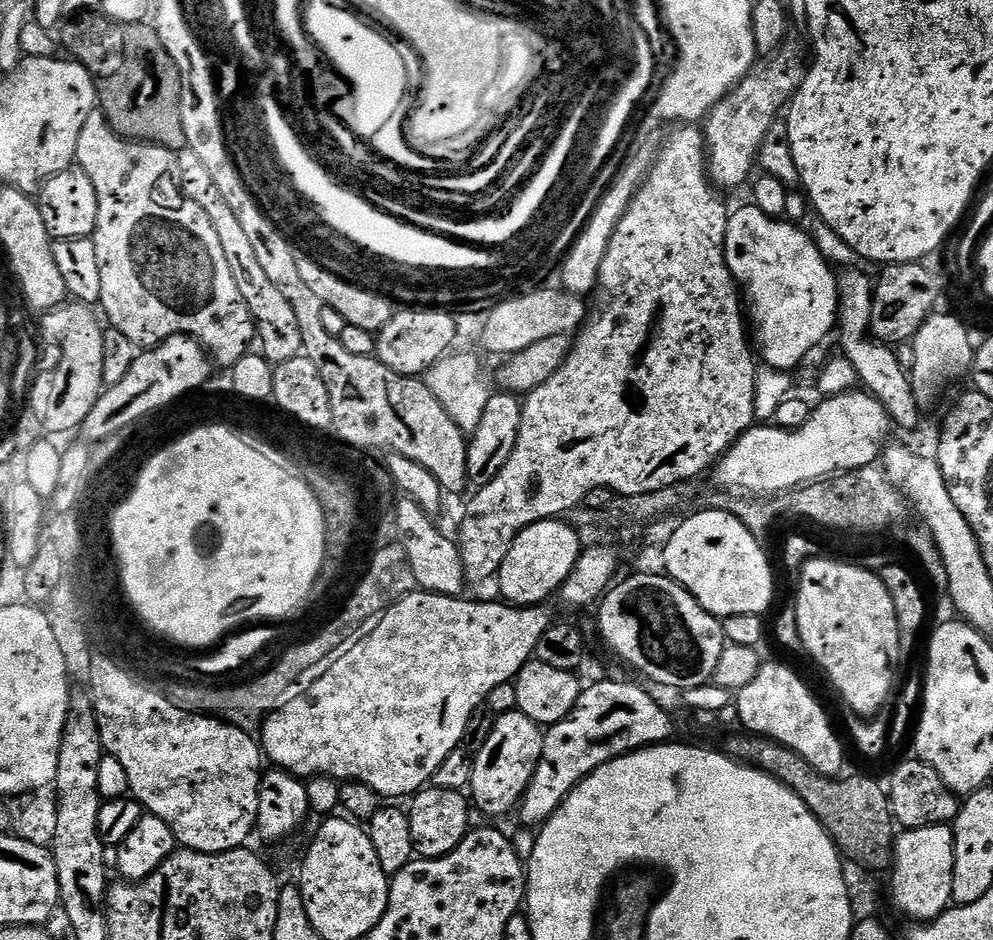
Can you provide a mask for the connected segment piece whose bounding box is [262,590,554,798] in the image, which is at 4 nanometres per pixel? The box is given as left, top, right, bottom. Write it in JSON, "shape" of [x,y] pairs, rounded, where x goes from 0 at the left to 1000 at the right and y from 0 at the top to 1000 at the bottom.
{"shape":[[[412,629],[408,638],[401,639],[399,644],[392,647],[386,655],[378,661],[377,667],[379,669],[368,681],[361,682],[359,686],[355,684],[353,686],[353,689],[355,688],[354,694],[347,693],[341,700],[335,701],[329,712],[331,715],[327,719],[325,716],[321,721],[314,724],[312,729],[314,745],[291,744],[288,751],[284,751],[279,757],[267,765],[264,771],[264,780],[266,779],[266,787],[264,786],[265,803],[269,807],[271,804],[278,812],[275,814],[279,818],[293,821],[294,824],[303,828],[335,826],[336,829],[343,832],[360,830],[373,836],[373,840],[377,840],[385,849],[391,849],[391,847],[414,849],[418,847],[424,838],[434,831],[437,819],[441,819],[441,815],[445,815],[445,811],[449,811],[449,802],[453,802],[458,796],[464,795],[469,781],[469,768],[473,768],[473,760],[477,760],[477,755],[488,752],[493,734],[497,734],[497,730],[519,724],[520,718],[528,712],[533,702],[537,701],[542,687],[542,679],[546,679],[549,670],[558,663],[558,655],[556,655],[552,645],[513,645],[508,640],[486,643],[483,638],[467,637],[463,634],[443,634],[440,630]]]}

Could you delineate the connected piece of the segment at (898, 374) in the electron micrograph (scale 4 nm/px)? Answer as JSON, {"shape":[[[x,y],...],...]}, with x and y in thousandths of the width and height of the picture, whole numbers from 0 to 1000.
{"shape":[[[861,287],[851,288],[845,295],[846,335],[844,357],[849,382],[855,383],[862,395],[862,403],[869,416],[875,419],[894,438],[894,446],[906,455],[918,455],[925,449],[928,435],[922,431],[917,399],[904,385],[901,373],[876,356],[878,347],[878,312],[880,298],[877,293]]]}

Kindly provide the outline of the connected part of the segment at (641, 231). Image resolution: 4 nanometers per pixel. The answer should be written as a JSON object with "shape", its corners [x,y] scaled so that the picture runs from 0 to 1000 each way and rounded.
{"shape":[[[685,134],[685,137],[670,151],[669,159],[667,156],[664,159],[661,169],[657,172],[657,180],[649,188],[649,195],[640,203],[639,211],[634,215],[630,228],[626,228],[614,253],[610,274],[606,274],[602,310],[598,315],[600,329],[598,327],[595,329],[594,335],[579,359],[581,362],[578,362],[573,369],[572,379],[566,385],[564,393],[554,402],[550,402],[546,411],[542,411],[527,422],[524,461],[513,490],[499,509],[479,523],[480,528],[472,534],[471,541],[467,545],[461,578],[463,593],[467,599],[467,616],[472,622],[487,621],[494,613],[496,616],[503,610],[506,598],[510,598],[510,589],[514,589],[514,581],[518,572],[522,572],[526,563],[544,553],[567,550],[569,548],[567,545],[575,546],[587,537],[594,521],[610,518],[619,526],[637,528],[692,516],[692,511],[707,505],[713,497],[714,501],[740,472],[741,467],[758,454],[761,447],[759,415],[763,387],[759,382],[754,359],[751,356],[751,336],[747,331],[747,315],[729,277],[729,254],[735,221],[729,218],[729,213],[724,207],[728,209],[713,185],[708,139],[701,134]]]}

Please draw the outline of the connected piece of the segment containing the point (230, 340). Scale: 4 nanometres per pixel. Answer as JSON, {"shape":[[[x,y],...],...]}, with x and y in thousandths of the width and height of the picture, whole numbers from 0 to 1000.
{"shape":[[[100,117],[94,119],[92,126],[87,130],[79,151],[76,173],[83,181],[87,181],[87,185],[91,185],[91,194],[95,194],[95,202],[99,202],[99,236],[97,245],[91,253],[95,257],[95,266],[99,266],[99,284],[103,291],[103,313],[100,327],[105,328],[106,337],[104,336],[104,339],[106,341],[109,339],[108,344],[112,348],[123,351],[123,355],[127,355],[127,360],[131,360],[131,364],[135,364],[138,371],[146,372],[158,369],[165,361],[175,356],[191,357],[204,367],[208,378],[219,388],[222,386],[226,394],[233,394],[244,380],[251,378],[250,365],[259,361],[258,340],[252,334],[244,313],[240,310],[240,300],[236,300],[236,291],[232,291],[232,279],[228,279],[224,257],[220,253],[220,248],[216,246],[216,236],[207,228],[207,223],[203,223],[203,219],[199,219],[199,215],[185,210],[185,203],[181,200],[181,182],[177,168],[178,163],[160,157],[158,153],[143,153],[126,149],[109,133],[108,126]]]}

